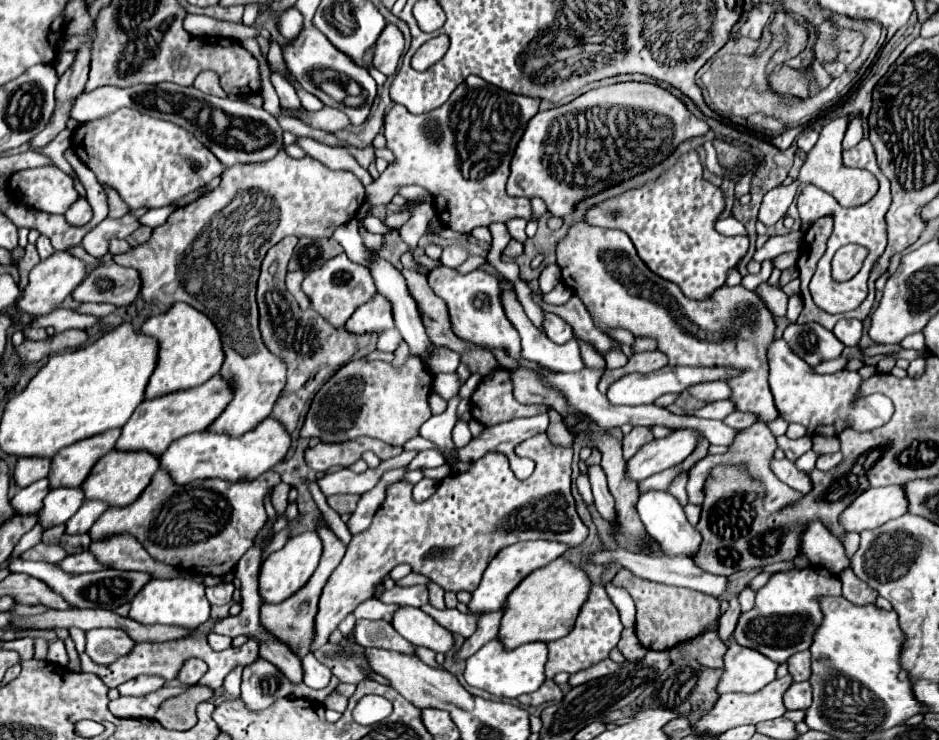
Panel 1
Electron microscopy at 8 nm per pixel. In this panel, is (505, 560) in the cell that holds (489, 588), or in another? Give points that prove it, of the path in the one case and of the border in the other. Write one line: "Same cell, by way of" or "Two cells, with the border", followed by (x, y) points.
Same cell, by way of (499, 576)

